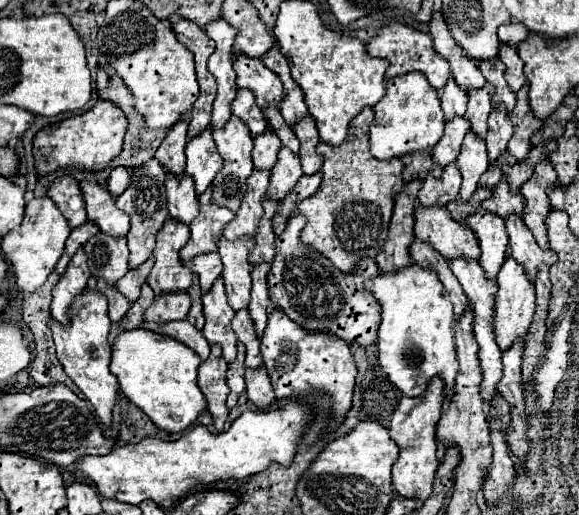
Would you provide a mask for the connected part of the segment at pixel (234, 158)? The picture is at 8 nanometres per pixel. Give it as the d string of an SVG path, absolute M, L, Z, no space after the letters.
M230 116L228 124L224 124L224 128L214 128L212 130L212 138L216 142L216 150L218 154L224 158L224 166L222 170L216 174L214 182L212 182L212 198L216 204L230 208L232 212L236 212L240 208L240 202L246 194L246 178L252 174L254 164L252 164L252 136L248 132L248 126L238 118L238 116Z

